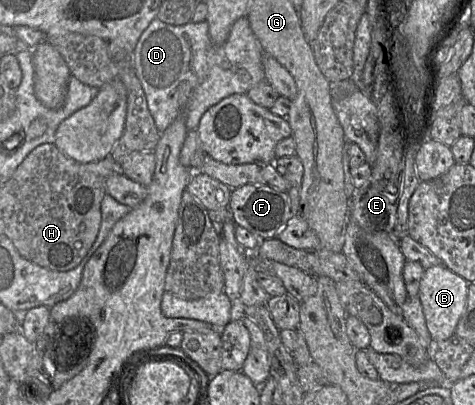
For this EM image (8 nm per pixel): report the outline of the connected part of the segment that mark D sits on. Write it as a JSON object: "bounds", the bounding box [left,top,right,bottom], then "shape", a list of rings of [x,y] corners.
{"bounds":[133,17,266,133],"shape":[[[157,17],[151,21],[148,27],[141,34],[133,52],[133,68],[136,76],[141,82],[143,91],[146,96],[149,111],[155,121],[156,127],[160,133],[164,132],[179,116],[184,116],[187,130],[197,130],[203,114],[212,106],[219,103],[222,99],[233,94],[246,94],[255,84],[266,80],[263,68],[264,51],[260,42],[253,33],[247,17],[237,19],[230,30],[228,39],[222,45],[215,45],[209,36],[209,26],[207,21],[198,23],[189,22],[184,25],[176,26],[162,22]]]}

